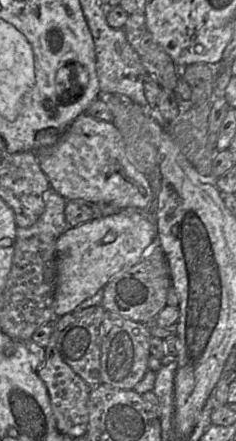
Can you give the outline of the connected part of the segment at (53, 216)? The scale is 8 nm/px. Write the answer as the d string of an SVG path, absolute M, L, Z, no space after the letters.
M49 188L44 193L44 212L31 227L17 227L16 240L39 235L52 235L53 238L59 238L69 227L64 213L66 201L64 197Z

